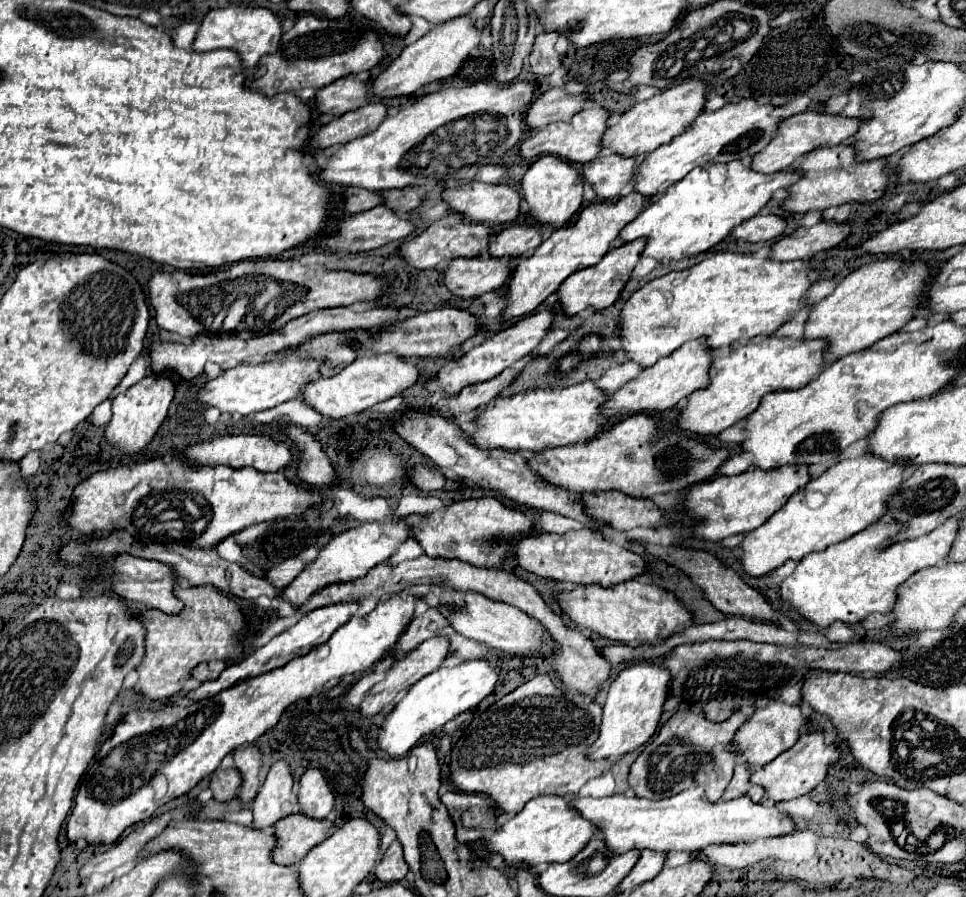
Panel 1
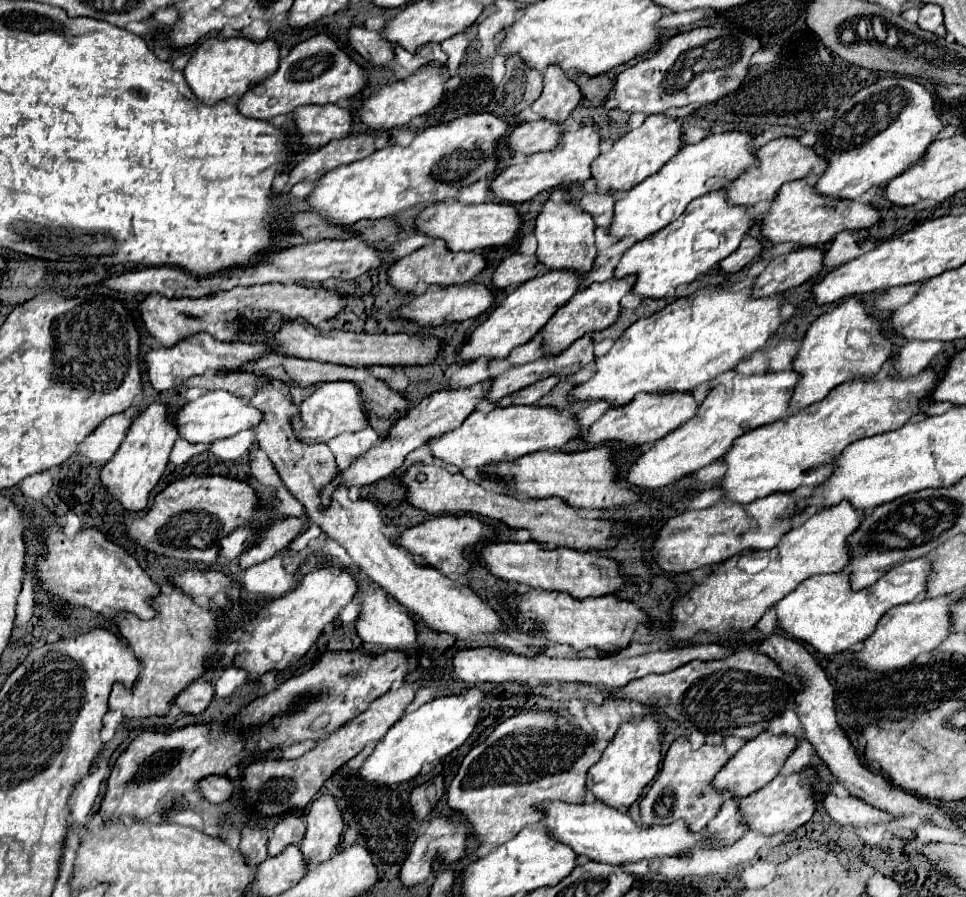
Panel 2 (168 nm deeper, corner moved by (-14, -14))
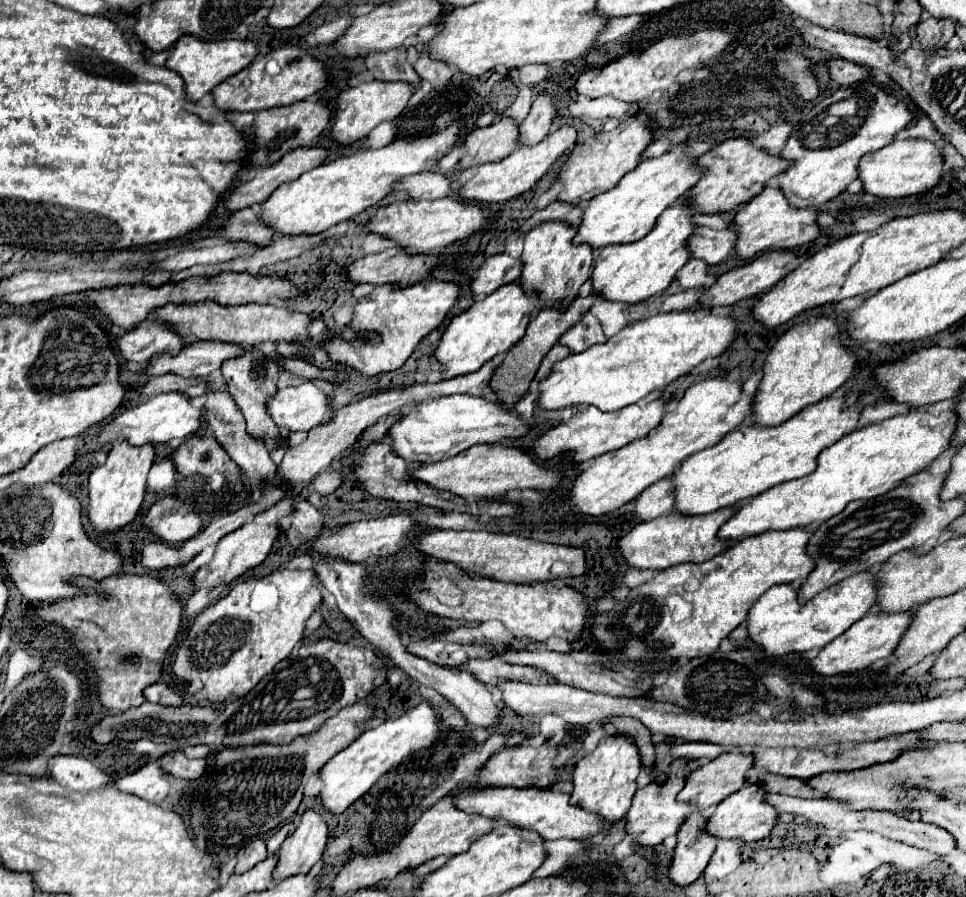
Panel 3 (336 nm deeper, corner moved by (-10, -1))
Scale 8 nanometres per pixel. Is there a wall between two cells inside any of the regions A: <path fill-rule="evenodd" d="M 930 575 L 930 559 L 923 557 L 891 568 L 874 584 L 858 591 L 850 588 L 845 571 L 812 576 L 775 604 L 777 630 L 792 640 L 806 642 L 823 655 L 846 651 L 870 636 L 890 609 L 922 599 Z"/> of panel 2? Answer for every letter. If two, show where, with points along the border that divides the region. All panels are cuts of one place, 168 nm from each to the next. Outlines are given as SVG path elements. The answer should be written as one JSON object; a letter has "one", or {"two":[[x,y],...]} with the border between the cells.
{"A":"one"}

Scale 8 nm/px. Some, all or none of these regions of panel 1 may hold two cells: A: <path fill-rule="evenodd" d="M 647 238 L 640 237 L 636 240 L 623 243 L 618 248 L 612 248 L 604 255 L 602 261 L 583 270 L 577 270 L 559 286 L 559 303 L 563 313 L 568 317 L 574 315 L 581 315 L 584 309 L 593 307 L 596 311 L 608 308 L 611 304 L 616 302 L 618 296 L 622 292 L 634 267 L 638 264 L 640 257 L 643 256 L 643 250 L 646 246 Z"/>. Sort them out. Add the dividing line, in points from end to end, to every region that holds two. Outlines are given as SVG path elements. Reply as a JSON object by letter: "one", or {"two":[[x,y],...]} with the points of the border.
{"A":"one"}

